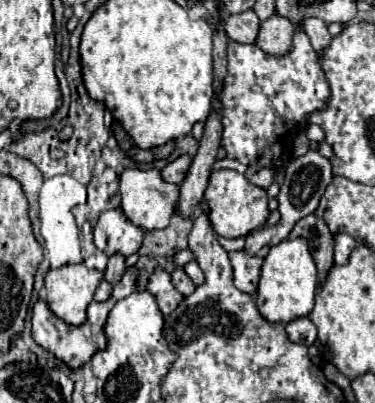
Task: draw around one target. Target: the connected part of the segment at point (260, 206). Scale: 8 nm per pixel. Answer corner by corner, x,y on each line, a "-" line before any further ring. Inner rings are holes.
232,169
212,171
210,181
208,181
208,189
204,193
204,201
200,207
204,211
208,211
214,231
222,237
228,237
228,239
246,237
254,229
262,229
266,225
268,215
270,215
266,191
258,185
252,185
242,173
232,171

